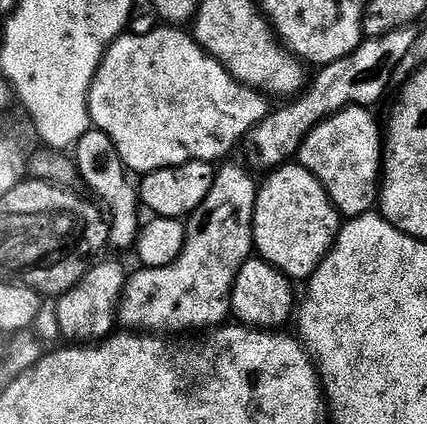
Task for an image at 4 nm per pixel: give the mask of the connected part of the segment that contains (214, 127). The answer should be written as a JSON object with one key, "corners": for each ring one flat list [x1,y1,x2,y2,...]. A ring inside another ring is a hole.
{"corners":[[172,28,169,29,169,34,132,34,133,32,128,32,123,35,123,37,116,40,115,43,111,47,109,47,108,52,112,55,112,58,140,58,140,70,144,70,144,78,148,78,148,94,140,94,140,118,136,118,136,126,128,126,128,122,108,122,108,118,104,118,104,126,99,129,102,132,106,132,110,136,110,140,114,140,114,144,120,148,120,155,124,160,124,165,128,167,129,171,135,172,137,175,143,176,145,174,152,174,155,170,165,170,166,168,170,168,171,166,185,166,188,162,211,162,213,164,219,163,221,160,219,158,224,158,228,153,231,152,232,149,235,148,236,145,243,143,245,139,247,139,248,135,251,134,252,129,255,126,259,125,264,118,268,117,270,114,270,108,268,108,269,99,265,97,263,93,259,89,253,88,251,86,247,86,245,82,239,82,239,80,224,67,223,63,219,62,215,56,212,54,208,54,204,51,204,49,200,46,199,42,196,41,195,37,191,33,183,34,185,31,180,28]]}

